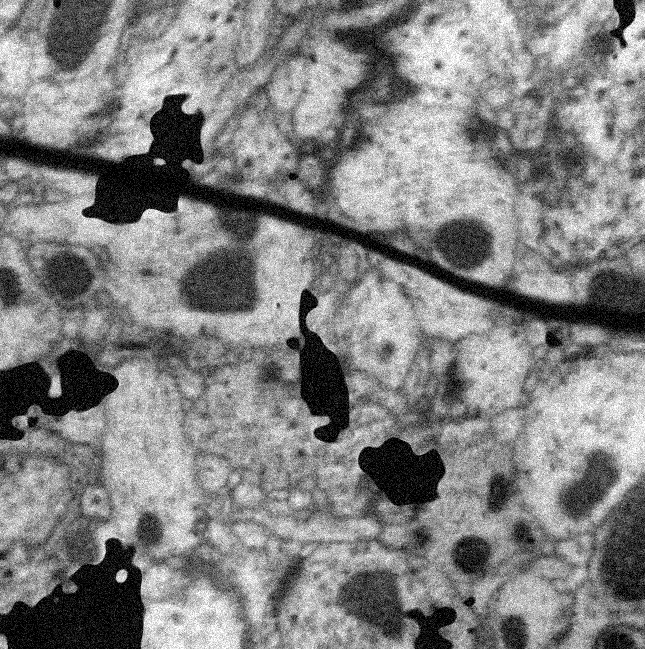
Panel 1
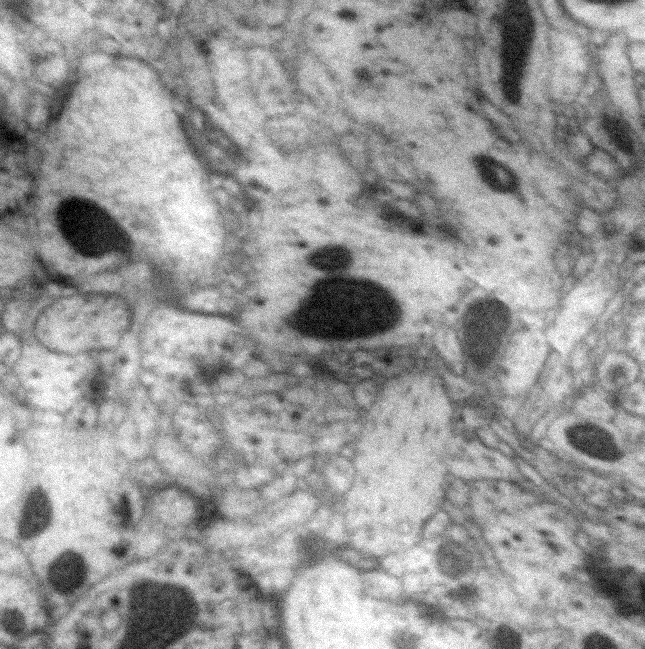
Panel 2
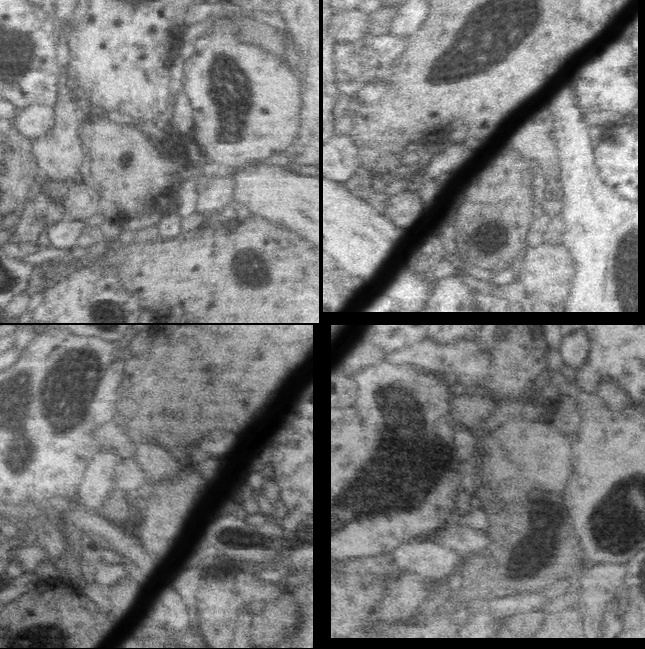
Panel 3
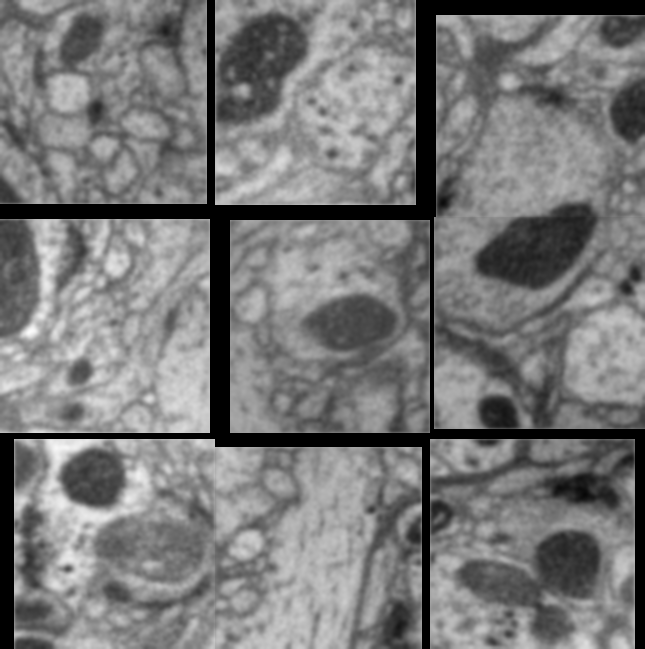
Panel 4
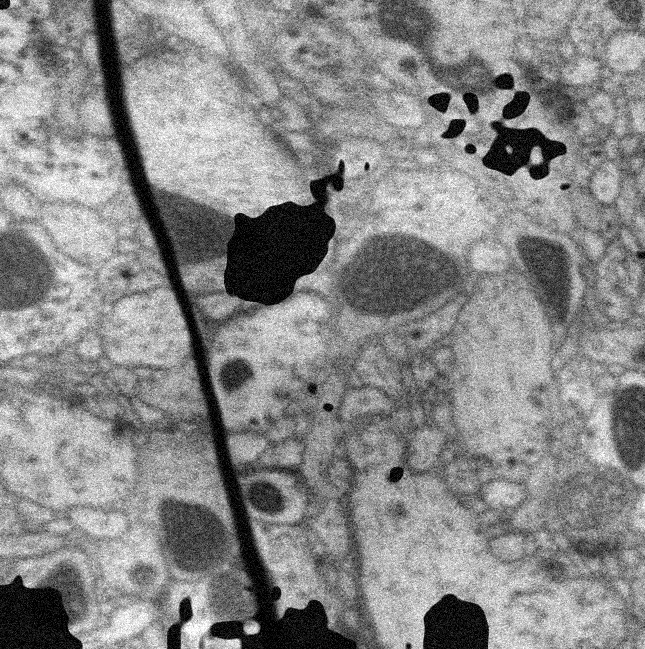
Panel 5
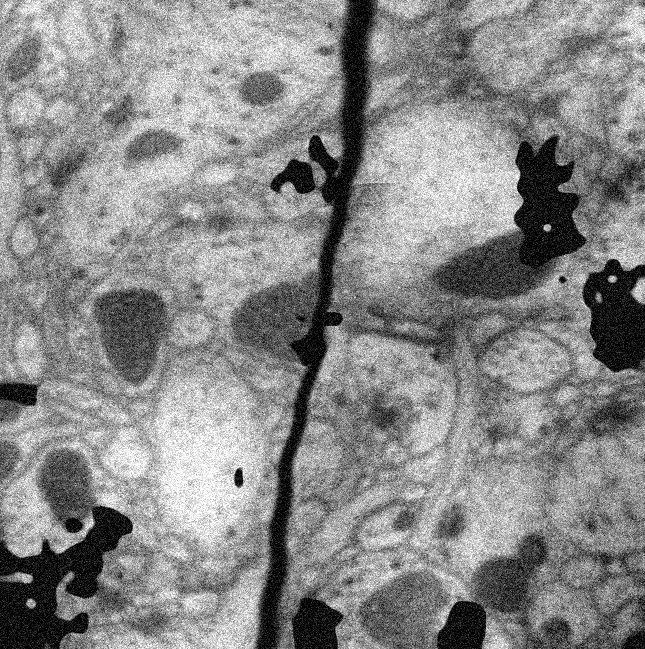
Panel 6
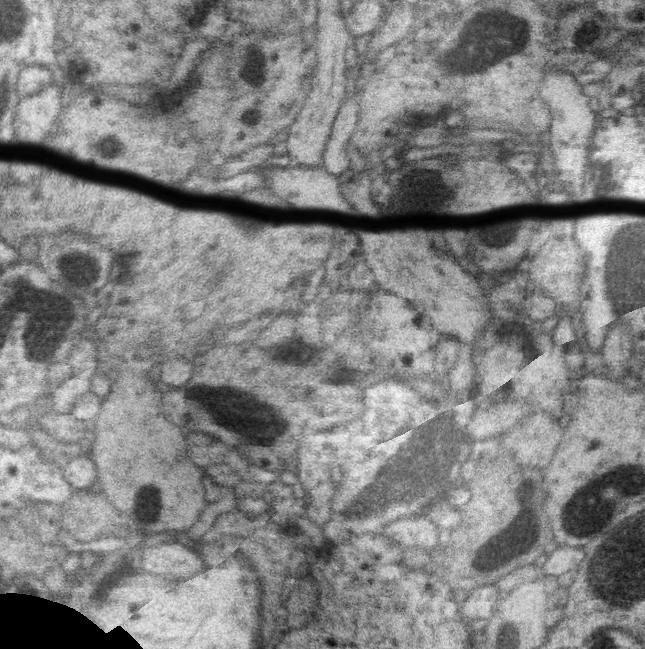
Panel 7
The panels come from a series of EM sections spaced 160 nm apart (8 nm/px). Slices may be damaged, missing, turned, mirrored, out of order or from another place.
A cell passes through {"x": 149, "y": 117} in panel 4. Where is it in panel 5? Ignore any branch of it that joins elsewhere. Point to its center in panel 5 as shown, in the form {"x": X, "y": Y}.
{"x": 583, "y": 71}

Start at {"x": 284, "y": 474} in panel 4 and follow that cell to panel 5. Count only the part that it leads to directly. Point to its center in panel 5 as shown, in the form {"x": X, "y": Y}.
{"x": 423, "y": 447}

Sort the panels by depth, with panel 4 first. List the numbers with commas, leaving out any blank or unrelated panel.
4, 5, 6, 2, 1, 7, 3

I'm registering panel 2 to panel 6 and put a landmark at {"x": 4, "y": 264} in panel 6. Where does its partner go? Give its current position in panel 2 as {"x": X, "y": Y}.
{"x": 589, "y": 298}

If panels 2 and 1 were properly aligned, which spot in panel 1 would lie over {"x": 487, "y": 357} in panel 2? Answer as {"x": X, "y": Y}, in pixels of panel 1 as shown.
{"x": 62, "y": 305}

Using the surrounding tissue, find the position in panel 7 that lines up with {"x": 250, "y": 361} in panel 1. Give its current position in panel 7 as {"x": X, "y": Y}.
{"x": 248, "y": 349}

